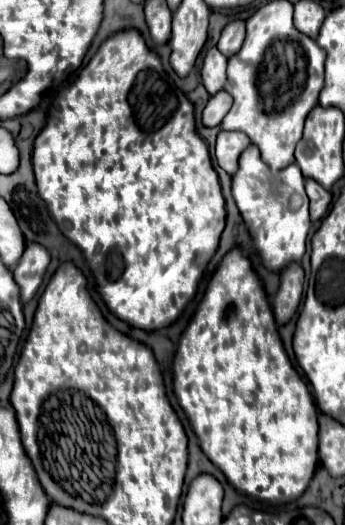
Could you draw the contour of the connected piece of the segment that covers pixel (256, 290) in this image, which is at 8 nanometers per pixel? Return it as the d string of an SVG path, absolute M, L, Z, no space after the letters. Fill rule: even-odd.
M240 245L232 247L222 257L222 261L218 263L216 271L212 273L212 277L208 281L208 287L204 291L204 297L202 297L192 321L188 323L188 327L184 329L184 333L180 337L180 343L178 343L178 349L176 349L176 355L174 355L174 363L172 363L172 373L174 373L174 393L178 397L180 407L188 415L188 421L190 421L194 433L198 435L202 451L206 453L206 457L218 469L222 469L222 473L226 475L228 483L236 491L252 495L252 497L256 497L260 501L270 501L270 503L286 503L286 501L298 499L304 493L304 489L308 487L308 483L310 483L310 479L312 479L312 475L314 475L314 471L318 467L318 463L316 463L318 461L318 409L314 405L314 399L310 395L310 389L308 389L306 381L292 367L292 363L290 363L290 359L288 359L288 355L284 351L274 313L272 313L272 309L270 309L268 301L266 301L266 293L264 293L264 285L260 281L260 275L256 273L250 257L242 251Z

